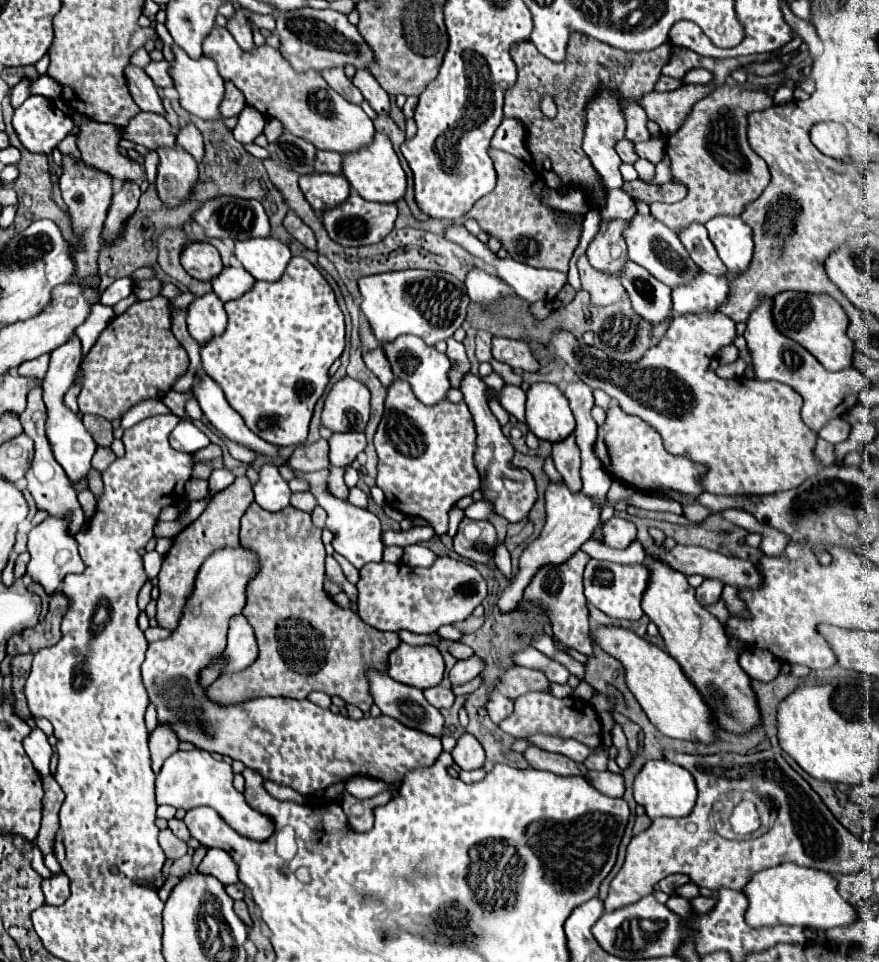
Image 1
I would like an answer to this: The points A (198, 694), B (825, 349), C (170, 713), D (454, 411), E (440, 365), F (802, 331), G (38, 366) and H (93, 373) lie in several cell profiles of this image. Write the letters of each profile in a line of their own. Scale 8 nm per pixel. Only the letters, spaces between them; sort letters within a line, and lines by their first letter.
A C
B F
D
E
G
H

